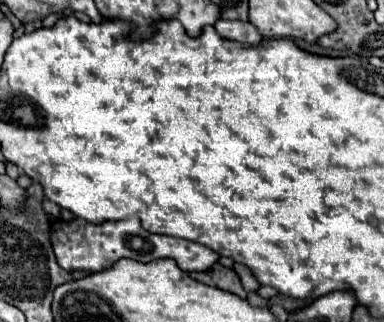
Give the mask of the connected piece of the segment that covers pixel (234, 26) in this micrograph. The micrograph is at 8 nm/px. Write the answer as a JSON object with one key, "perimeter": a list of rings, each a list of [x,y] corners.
{"perimeter":[[[218,20],[214,24],[216,32],[228,40],[236,40],[242,44],[258,44],[262,40],[262,34],[258,34],[256,26],[250,22],[238,22],[238,20]]]}

